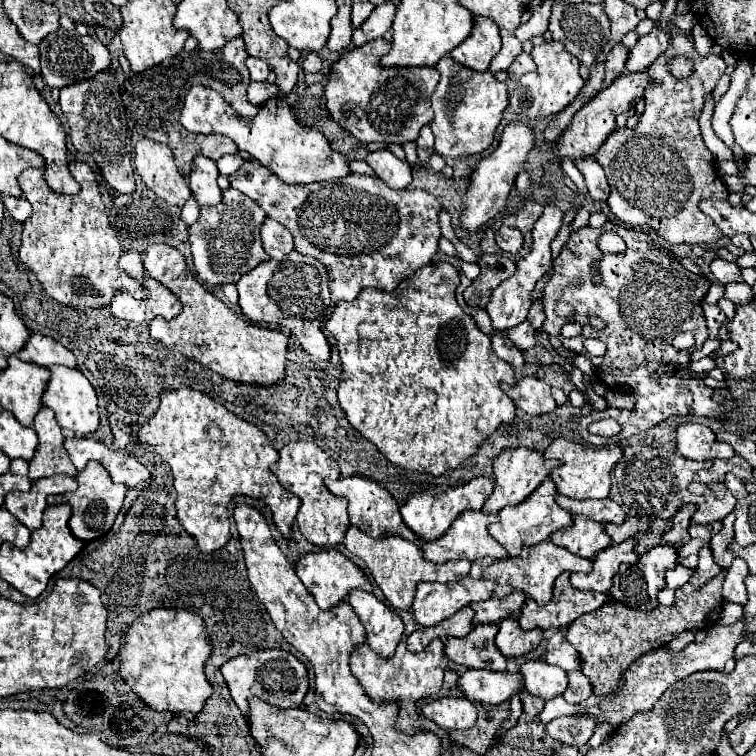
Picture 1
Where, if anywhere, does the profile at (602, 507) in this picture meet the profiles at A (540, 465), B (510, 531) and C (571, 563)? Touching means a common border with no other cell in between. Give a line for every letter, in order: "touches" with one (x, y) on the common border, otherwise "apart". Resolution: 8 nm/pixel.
A: apart
B: touches (562, 507)
C: apart

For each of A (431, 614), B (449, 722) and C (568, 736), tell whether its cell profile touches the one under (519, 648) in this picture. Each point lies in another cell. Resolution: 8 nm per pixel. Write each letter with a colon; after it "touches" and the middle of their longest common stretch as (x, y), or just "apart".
A: apart
B: apart
C: apart

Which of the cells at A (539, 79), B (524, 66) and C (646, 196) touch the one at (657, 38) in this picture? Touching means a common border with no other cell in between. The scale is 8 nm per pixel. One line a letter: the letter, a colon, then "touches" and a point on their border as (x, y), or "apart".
A: apart
B: apart
C: touches (657, 56)

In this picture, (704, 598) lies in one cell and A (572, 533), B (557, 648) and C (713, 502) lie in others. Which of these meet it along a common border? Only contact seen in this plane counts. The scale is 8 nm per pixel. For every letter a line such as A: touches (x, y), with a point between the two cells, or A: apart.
A: apart
B: touches (574, 648)
C: apart

